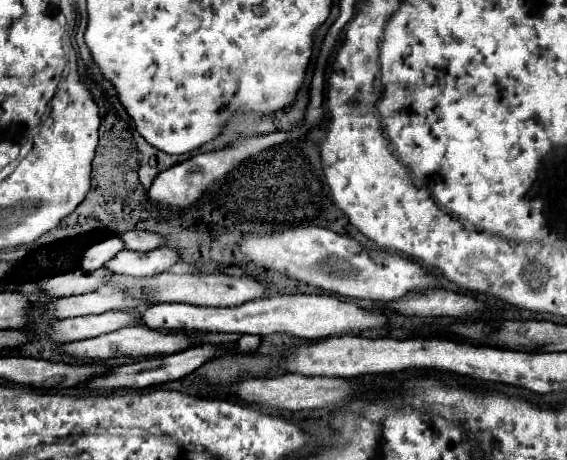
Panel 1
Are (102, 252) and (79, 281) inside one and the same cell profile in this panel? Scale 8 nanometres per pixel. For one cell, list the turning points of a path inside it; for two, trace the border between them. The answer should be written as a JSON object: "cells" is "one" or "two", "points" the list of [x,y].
{"cells":"two","points":[[80,268],[82,270],[85,270],[86,272],[93,272],[96,271],[98,268],[103,268],[106,266]]}

